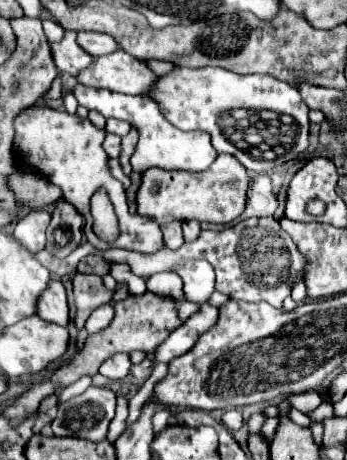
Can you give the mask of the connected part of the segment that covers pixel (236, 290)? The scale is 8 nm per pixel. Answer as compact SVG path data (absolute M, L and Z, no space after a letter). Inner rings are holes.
M273 217L239 221L223 231L201 231L197 241L185 243L177 251L171 251L165 247L165 249L157 251L157 255L141 255L141 253L135 253L129 249L97 251L97 249L89 247L89 243L83 243L73 251L73 255L69 255L63 261L63 267L67 267L67 271L75 271L75 265L79 263L79 259L83 259L85 255L91 255L91 253L99 253L115 263L127 263L135 275L145 277L145 279L151 273L171 269L175 263L185 263L189 259L205 259L215 269L217 291L225 293L227 297L231 297L235 301L249 301L249 303L267 301L273 307L283 305L283 299L289 297L293 283L303 277L303 265L305 265L295 243L279 227L279 221ZM237 245L239 245L239 251L237 251Z

